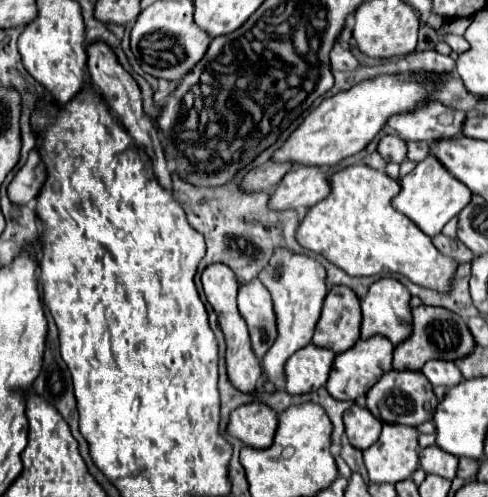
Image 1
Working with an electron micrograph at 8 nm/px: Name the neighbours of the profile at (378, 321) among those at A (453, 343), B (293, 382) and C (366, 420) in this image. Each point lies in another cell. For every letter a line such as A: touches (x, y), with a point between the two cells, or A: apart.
A: touches (410, 332)
B: apart
C: apart

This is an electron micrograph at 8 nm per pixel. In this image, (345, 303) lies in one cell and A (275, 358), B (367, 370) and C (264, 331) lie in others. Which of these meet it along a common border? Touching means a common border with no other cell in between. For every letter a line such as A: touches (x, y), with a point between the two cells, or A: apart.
A: touches (320, 314)
B: touches (348, 348)
C: apart

